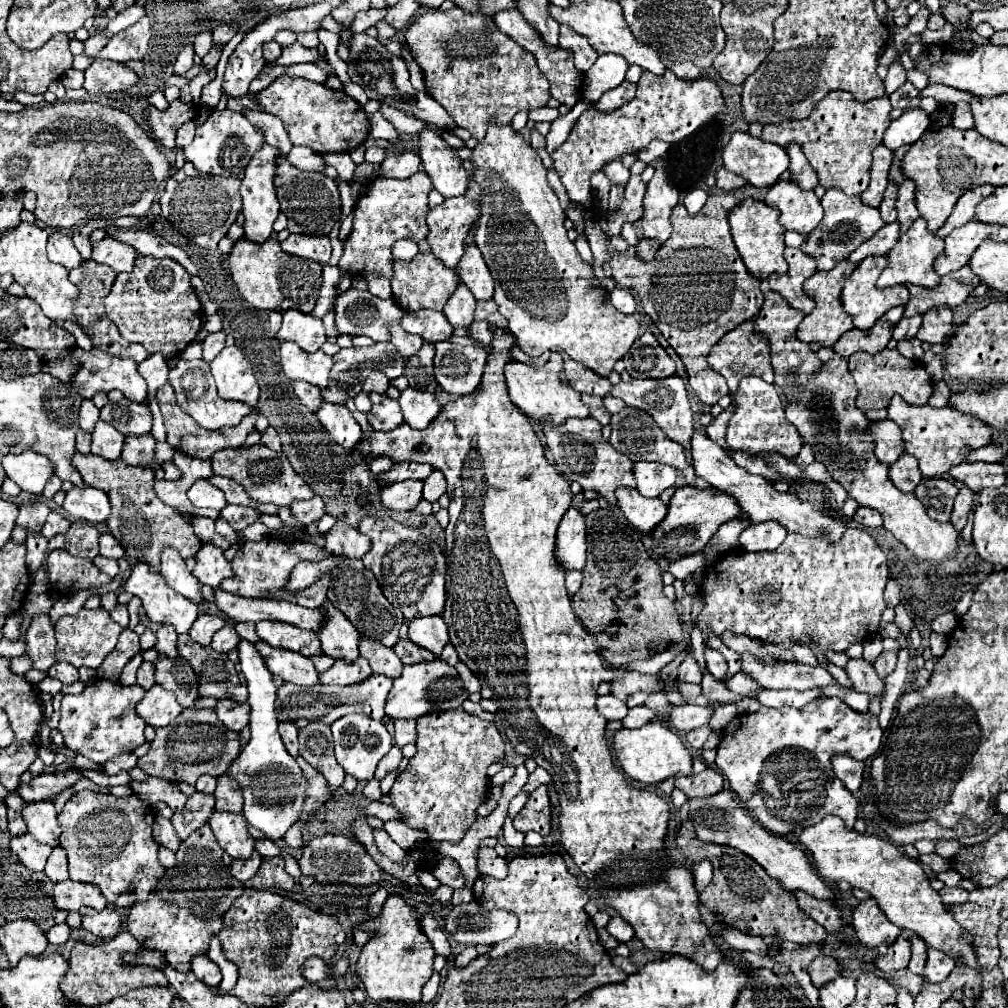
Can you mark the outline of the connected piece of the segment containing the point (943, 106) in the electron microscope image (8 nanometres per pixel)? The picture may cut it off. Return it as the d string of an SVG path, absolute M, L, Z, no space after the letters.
M940 103L938 108L929 116L928 131L938 131L945 126L951 125L953 109L953 104Z

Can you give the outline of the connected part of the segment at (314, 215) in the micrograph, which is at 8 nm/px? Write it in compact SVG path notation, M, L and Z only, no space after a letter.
M285 157L277 163L277 199L281 203L281 211L289 219L289 233L303 235L329 235L335 223L341 219L341 199L337 191L337 183L323 173L307 173L293 167Z

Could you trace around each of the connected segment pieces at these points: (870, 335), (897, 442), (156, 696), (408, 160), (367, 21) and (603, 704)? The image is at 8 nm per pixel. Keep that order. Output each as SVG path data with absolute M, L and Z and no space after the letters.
M893 307L889 309L889 313L885 313L885 317L881 317L881 321L877 321L877 325L873 325L867 331L861 329L851 329L849 333L841 335L841 339L837 341L837 345L833 347L833 351L841 357L849 357L857 351L865 351L865 353L879 353L887 347L887 343L891 341L891 333L893 327L897 325L897 321L903 317L903 307Z
M889 419L877 421L877 423L873 423L869 433L875 437L875 455L881 463L891 465L893 461L897 461L897 457L901 457L903 441L901 441L899 425L895 425Z
M153 685L137 705L137 715L155 729L169 725L181 711L183 707L177 703L173 693L165 691L161 685Z
M397 151L385 157L381 163L381 177L397 177L407 179L419 171L421 159L409 151Z
M367 9L357 13L357 17L353 17L351 25L347 27L351 33L363 33L369 27L373 27L377 21L383 21L387 15L387 9Z
M603 695L603 697L597 697L597 711L609 721L621 721L627 715L627 705L617 697Z

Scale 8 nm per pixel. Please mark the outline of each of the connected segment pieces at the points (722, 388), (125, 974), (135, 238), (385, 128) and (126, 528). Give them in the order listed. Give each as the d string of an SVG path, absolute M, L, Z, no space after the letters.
M709 195L701 213L689 215L685 205L677 203L671 213L671 237L661 245L653 261L645 263L615 253L609 259L611 277L641 299L645 313L681 357L689 385L705 405L715 405L729 393L725 379L707 365L711 347L727 331L753 319L763 305L761 281L745 269L729 231L727 215L735 205L733 195Z
M121 931L111 941L105 941L101 945L87 945L87 943L75 945L75 949L71 951L71 957L69 957L69 969L67 969L65 977L61 979L61 991L65 993L65 997L71 1003L101 1005L101 1003L109 1003L111 999L129 993L131 989L139 989L145 985L165 987L167 979L159 969L143 967L143 965L141 967L123 967L121 965L121 953L135 951L135 949L139 949L139 945L129 931Z
M109 229L107 237L113 237L117 241L123 241L131 245L139 255L151 255L151 257L169 257L183 265L189 275L197 275L197 267L191 263L191 259L185 255L183 249L167 243L159 235L141 231L141 229Z
M373 113L369 115L369 123L371 123L371 137L373 139L387 139L389 143L399 143L399 133L395 131L395 127L381 115L381 113Z
M77 453L73 457L73 465L79 469L83 481L89 487L97 487L109 495L111 503L111 515L107 517L107 527L111 535L123 545L127 557L133 561L145 561L153 571L159 571L159 559L161 559L161 549L173 547L181 553L185 559L189 555L195 555L201 547L199 537L193 533L193 525L189 519L183 517L177 509L165 505L153 489L155 475L151 469L145 467L131 467L125 465L121 459L107 461L101 459L99 455L81 455Z

